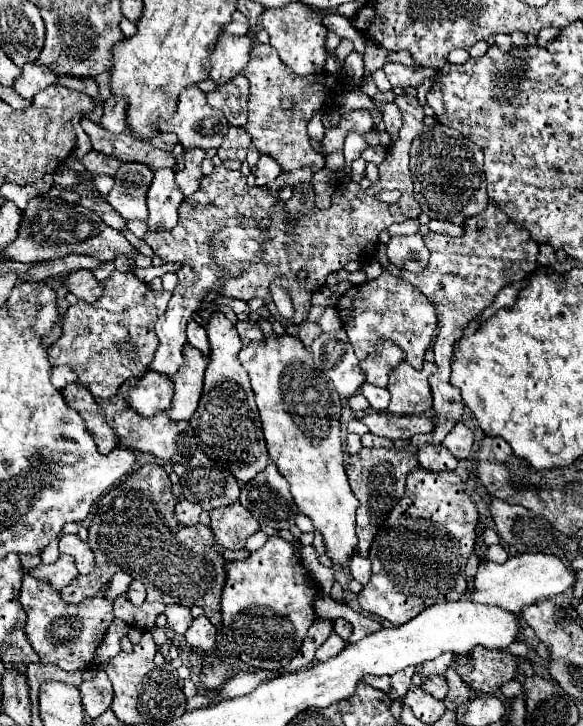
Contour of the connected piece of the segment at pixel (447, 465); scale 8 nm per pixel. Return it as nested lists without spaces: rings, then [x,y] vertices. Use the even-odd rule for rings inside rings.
[[[424,445],[418,451],[418,463],[420,467],[440,473],[440,471],[454,471],[458,467],[458,459],[452,457],[452,453],[448,453],[448,449],[444,449],[442,445],[434,447],[434,445]]]

